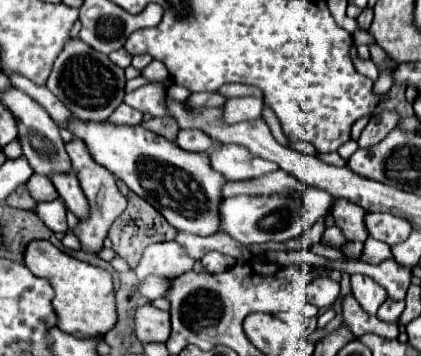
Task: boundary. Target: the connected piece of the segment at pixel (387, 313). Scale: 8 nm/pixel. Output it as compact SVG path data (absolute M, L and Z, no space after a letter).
M385 301L379 311L377 311L377 317L385 323L397 323L401 313L403 313L403 307L405 307L405 301Z

